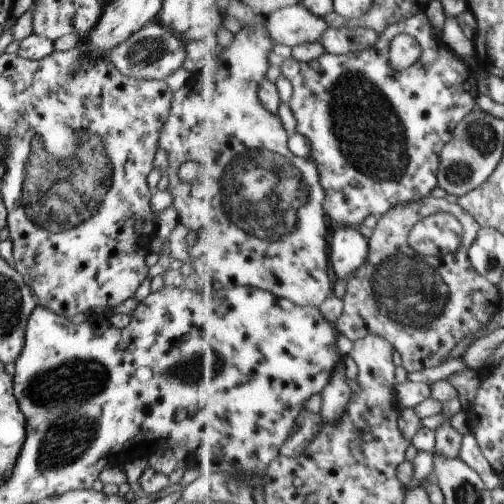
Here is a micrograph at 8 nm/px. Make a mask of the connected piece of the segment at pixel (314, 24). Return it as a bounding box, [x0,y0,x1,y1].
[267,3,330,48]

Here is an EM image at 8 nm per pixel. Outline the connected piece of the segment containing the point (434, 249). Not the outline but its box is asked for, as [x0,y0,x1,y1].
[411,213,463,256]

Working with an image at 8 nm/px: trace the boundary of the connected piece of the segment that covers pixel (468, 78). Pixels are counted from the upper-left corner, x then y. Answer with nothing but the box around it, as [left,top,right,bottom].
[283,12,480,227]

